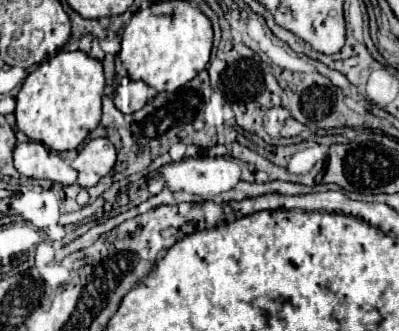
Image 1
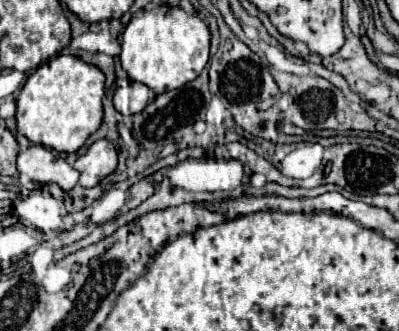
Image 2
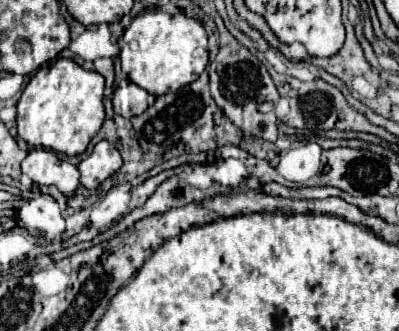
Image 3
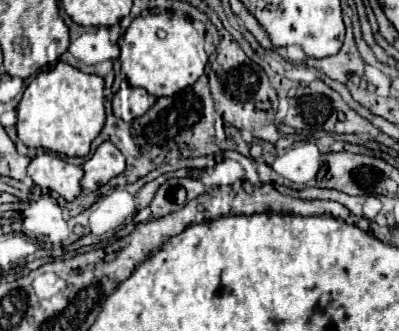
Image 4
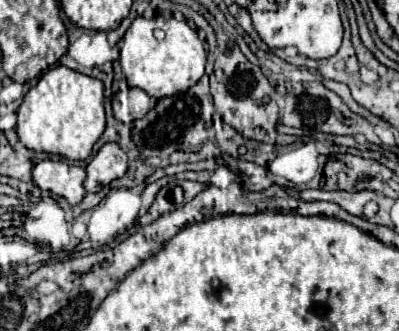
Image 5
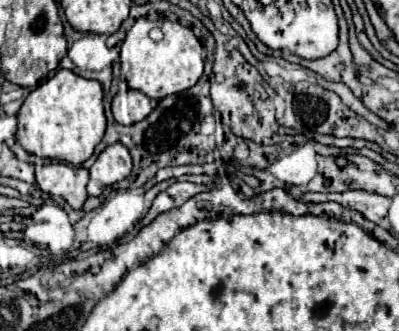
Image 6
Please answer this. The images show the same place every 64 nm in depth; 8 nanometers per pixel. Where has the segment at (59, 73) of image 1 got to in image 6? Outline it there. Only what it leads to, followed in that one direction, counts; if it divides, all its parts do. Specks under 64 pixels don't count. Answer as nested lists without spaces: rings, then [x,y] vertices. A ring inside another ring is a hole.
[[[58,70],[24,100],[18,110],[16,138],[22,148],[34,156],[80,166],[94,154],[96,144],[106,132],[102,98],[104,94],[100,82],[80,78],[70,70]]]

